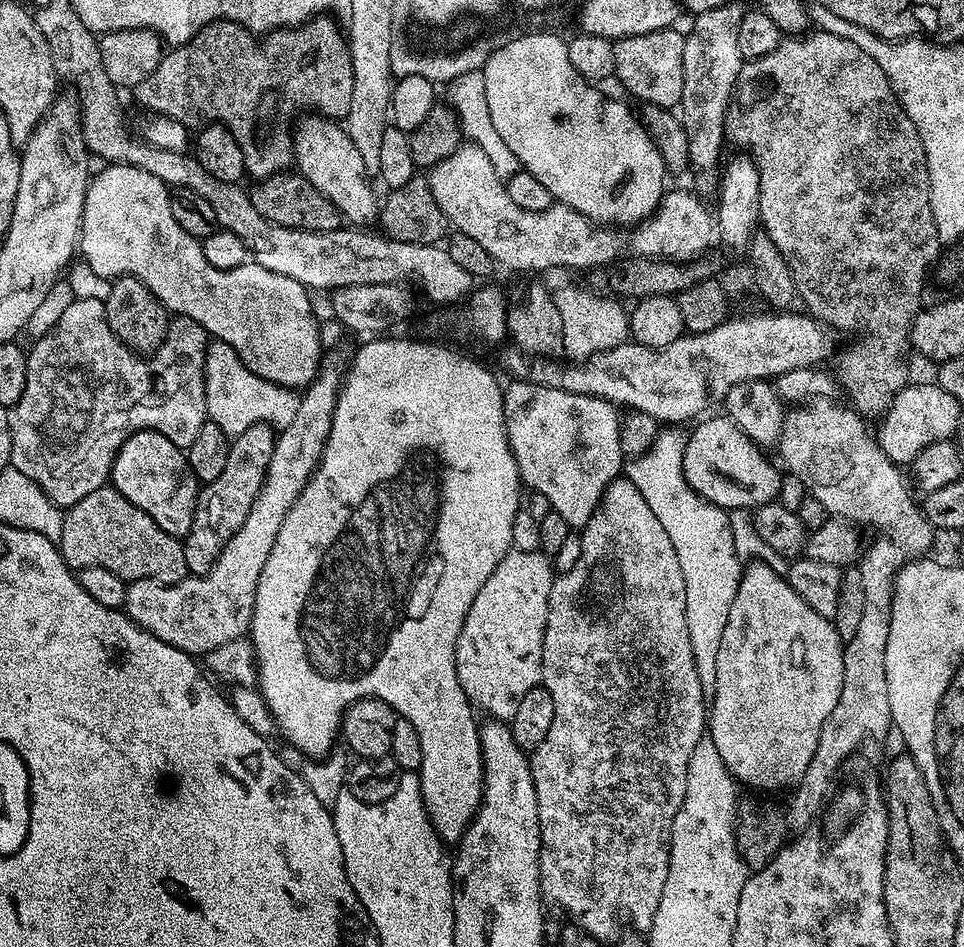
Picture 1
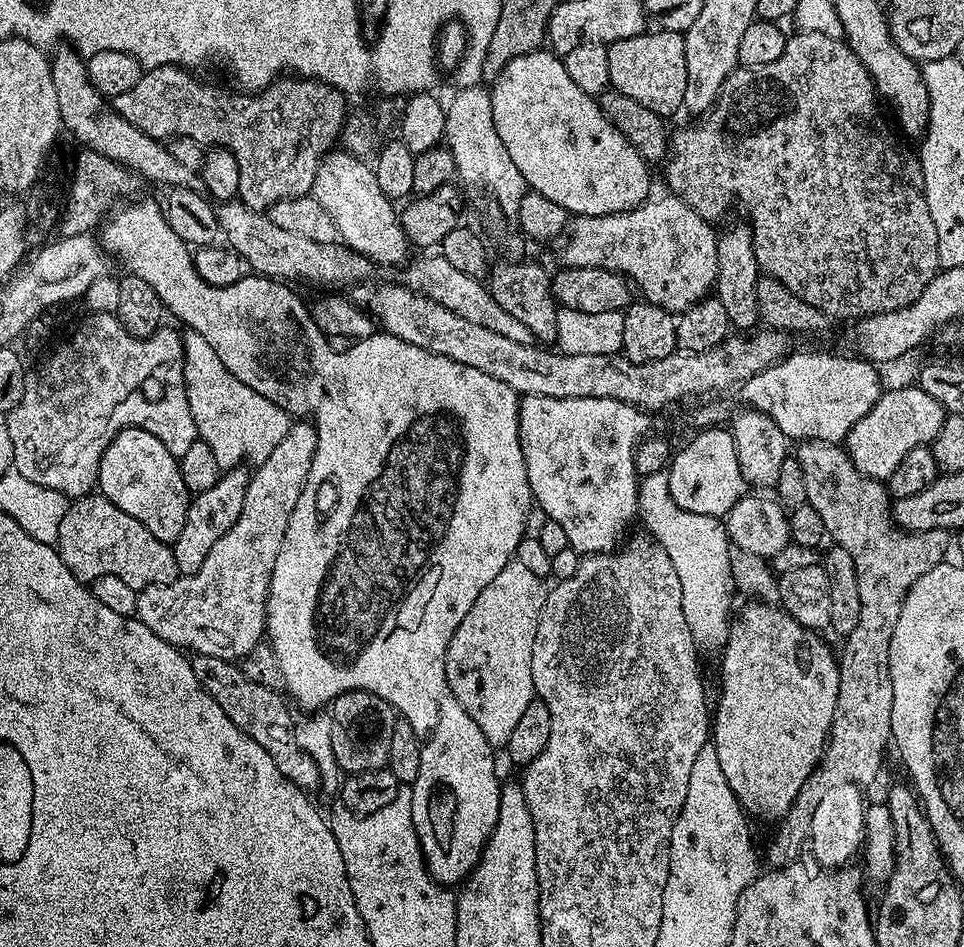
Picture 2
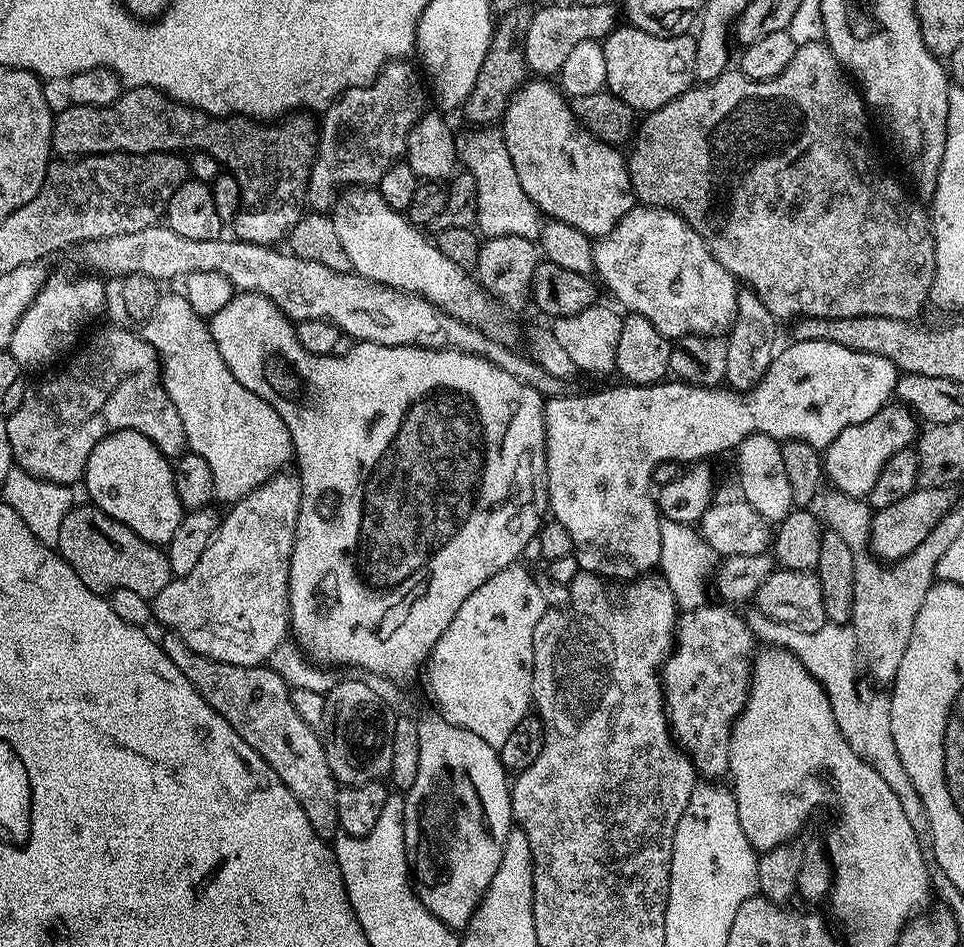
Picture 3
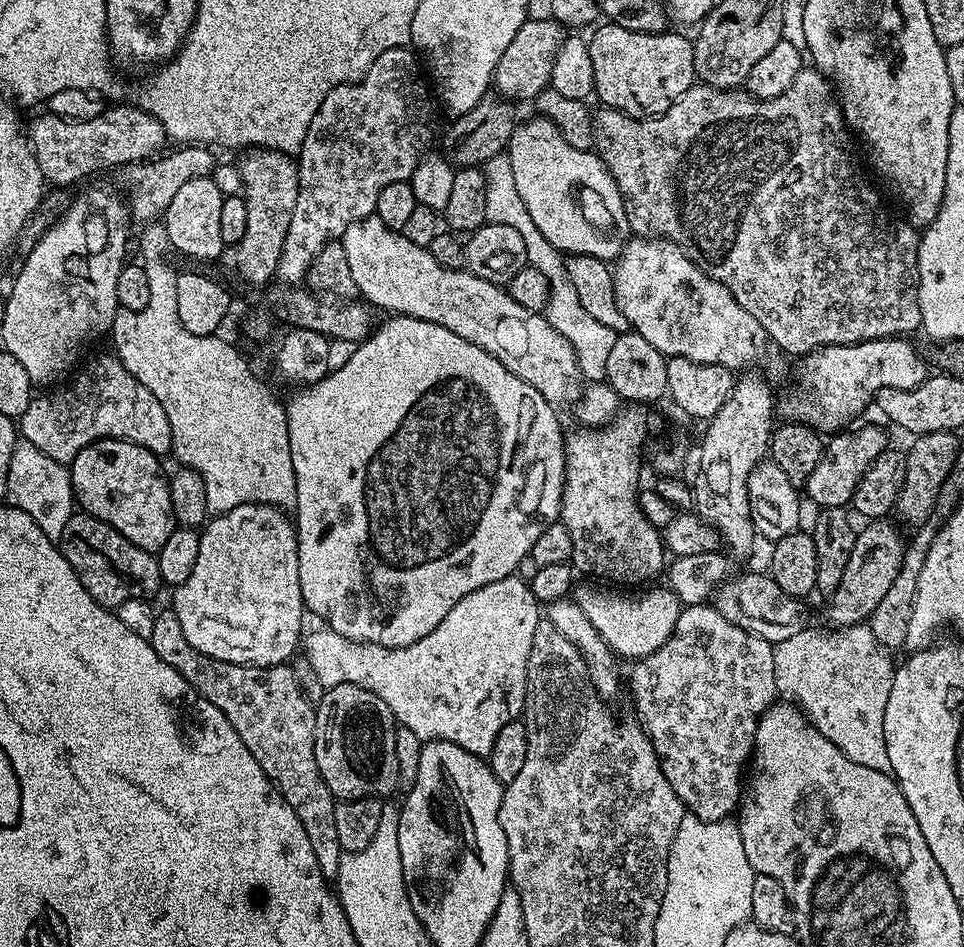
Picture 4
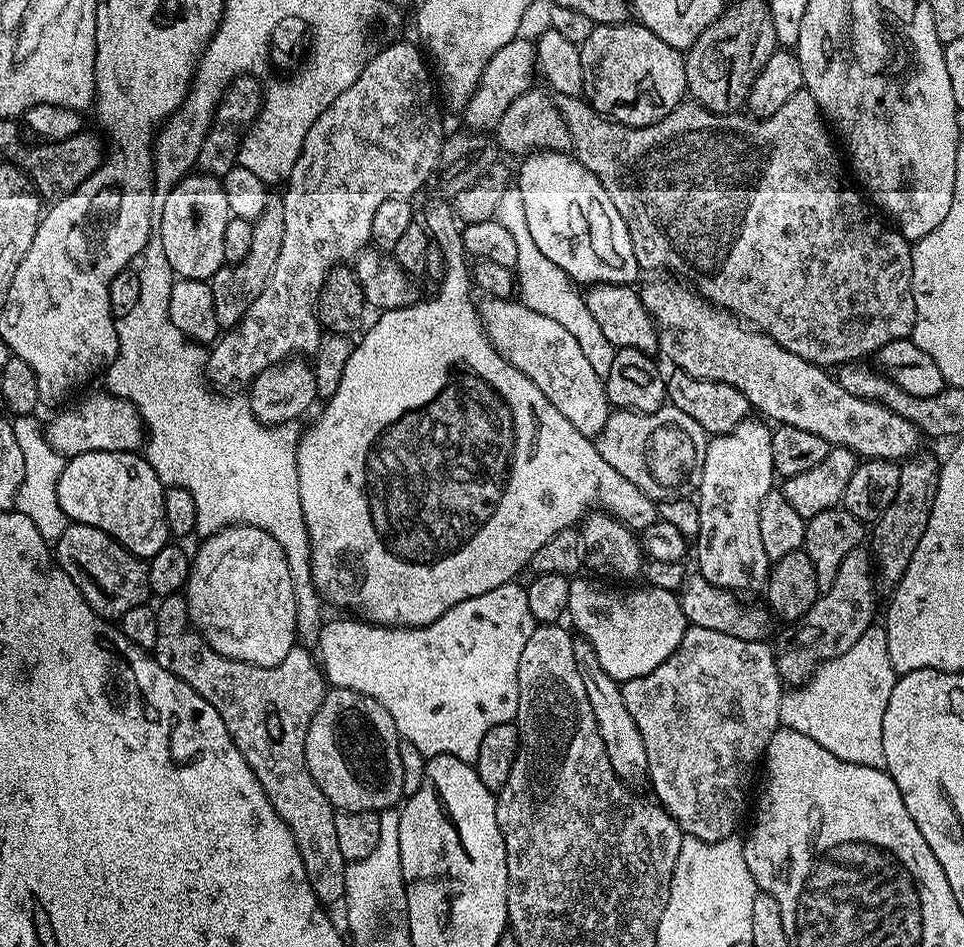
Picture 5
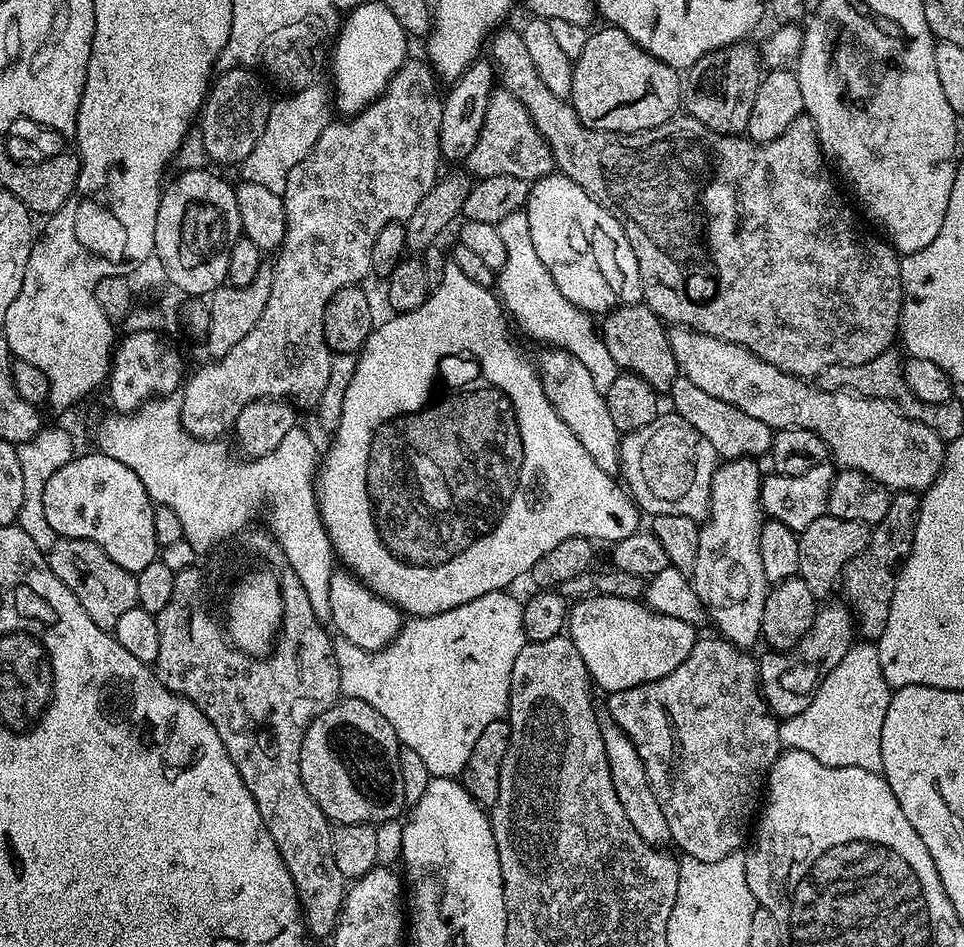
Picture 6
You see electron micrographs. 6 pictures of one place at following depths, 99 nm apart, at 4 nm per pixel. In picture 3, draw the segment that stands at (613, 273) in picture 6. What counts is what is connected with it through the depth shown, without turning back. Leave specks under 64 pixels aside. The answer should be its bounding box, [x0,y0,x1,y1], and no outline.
[502,78,634,238]

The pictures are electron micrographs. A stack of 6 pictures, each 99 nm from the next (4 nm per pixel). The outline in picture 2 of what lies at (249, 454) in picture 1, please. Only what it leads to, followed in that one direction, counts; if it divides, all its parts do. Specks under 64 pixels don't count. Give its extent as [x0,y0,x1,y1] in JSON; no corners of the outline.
[172,467,250,576]

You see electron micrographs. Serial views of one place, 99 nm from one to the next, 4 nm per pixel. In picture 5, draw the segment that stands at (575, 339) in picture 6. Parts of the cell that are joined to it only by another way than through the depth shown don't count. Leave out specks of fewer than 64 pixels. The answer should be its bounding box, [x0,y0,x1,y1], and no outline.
[495,186,616,378]

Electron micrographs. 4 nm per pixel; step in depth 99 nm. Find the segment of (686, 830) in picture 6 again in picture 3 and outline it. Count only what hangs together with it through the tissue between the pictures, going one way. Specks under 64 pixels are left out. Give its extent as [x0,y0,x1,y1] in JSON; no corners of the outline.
[660,603,754,778]

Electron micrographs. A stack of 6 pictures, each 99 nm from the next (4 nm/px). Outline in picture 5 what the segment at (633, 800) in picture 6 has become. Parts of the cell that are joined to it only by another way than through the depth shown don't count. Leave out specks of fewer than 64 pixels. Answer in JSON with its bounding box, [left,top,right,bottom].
[573,638,648,786]

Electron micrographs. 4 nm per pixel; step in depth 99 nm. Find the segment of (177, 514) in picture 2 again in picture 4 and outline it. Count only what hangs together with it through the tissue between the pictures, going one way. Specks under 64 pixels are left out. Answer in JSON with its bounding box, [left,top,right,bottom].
[70,440,174,554]

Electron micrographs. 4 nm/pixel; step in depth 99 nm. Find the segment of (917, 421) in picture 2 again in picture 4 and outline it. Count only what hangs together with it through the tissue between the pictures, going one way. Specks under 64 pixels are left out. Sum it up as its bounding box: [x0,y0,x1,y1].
[806,424,886,509]

